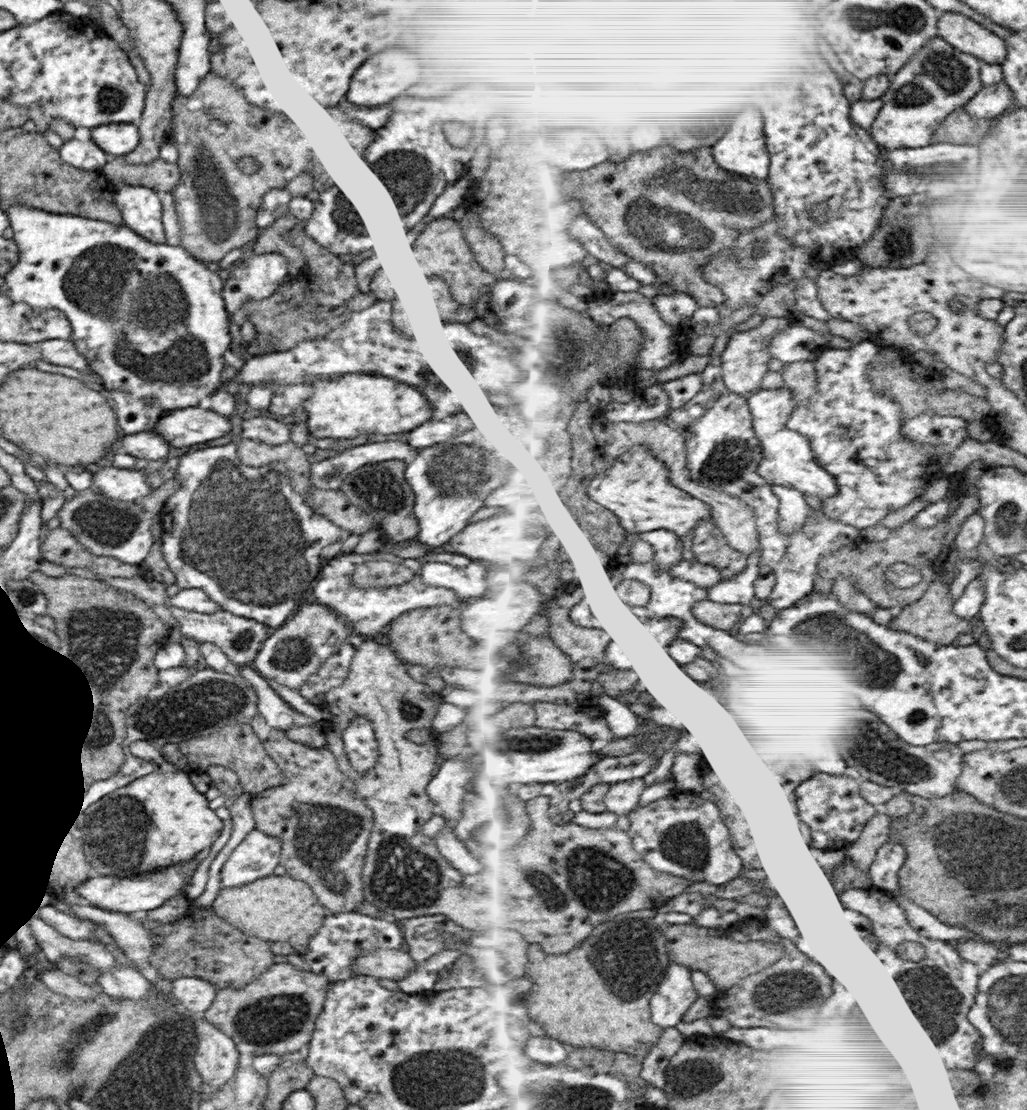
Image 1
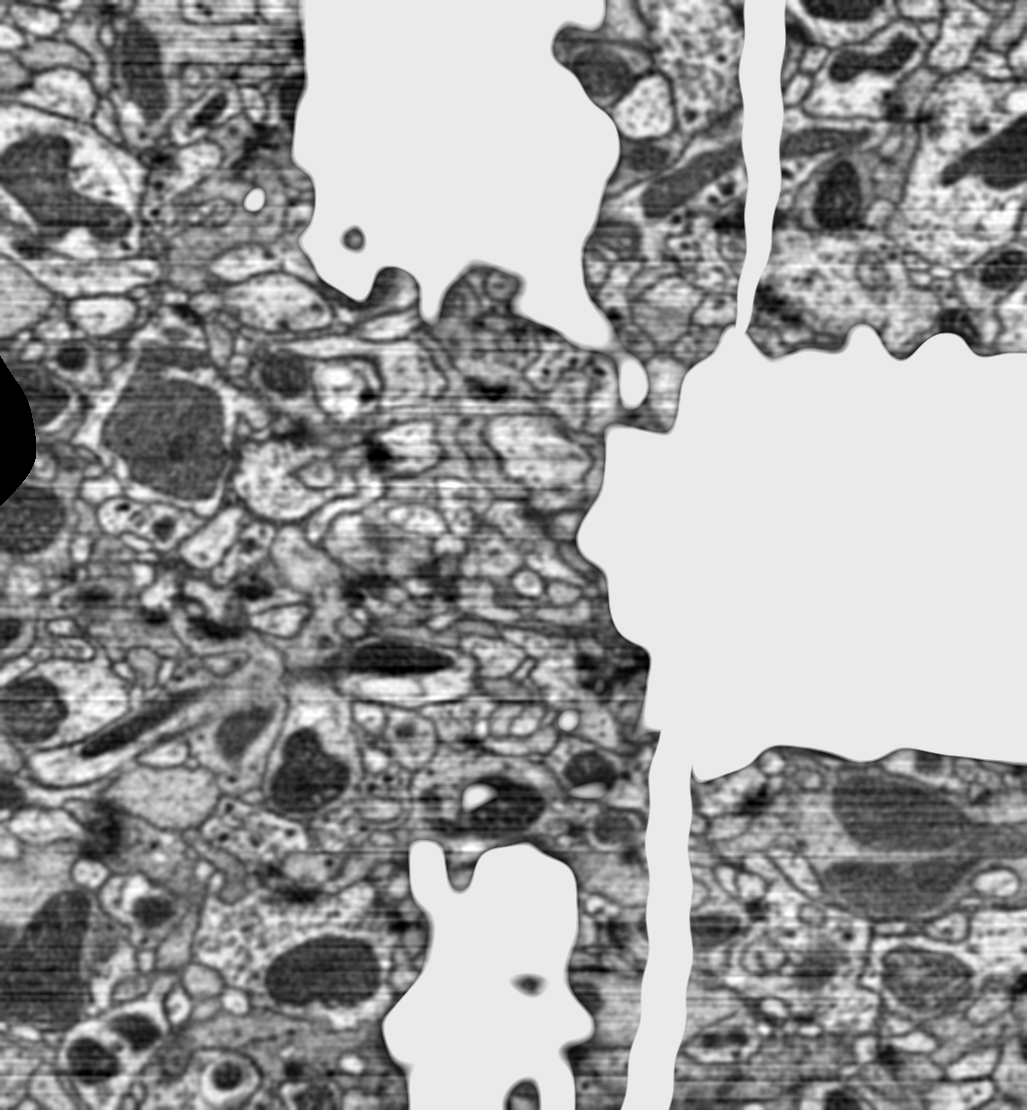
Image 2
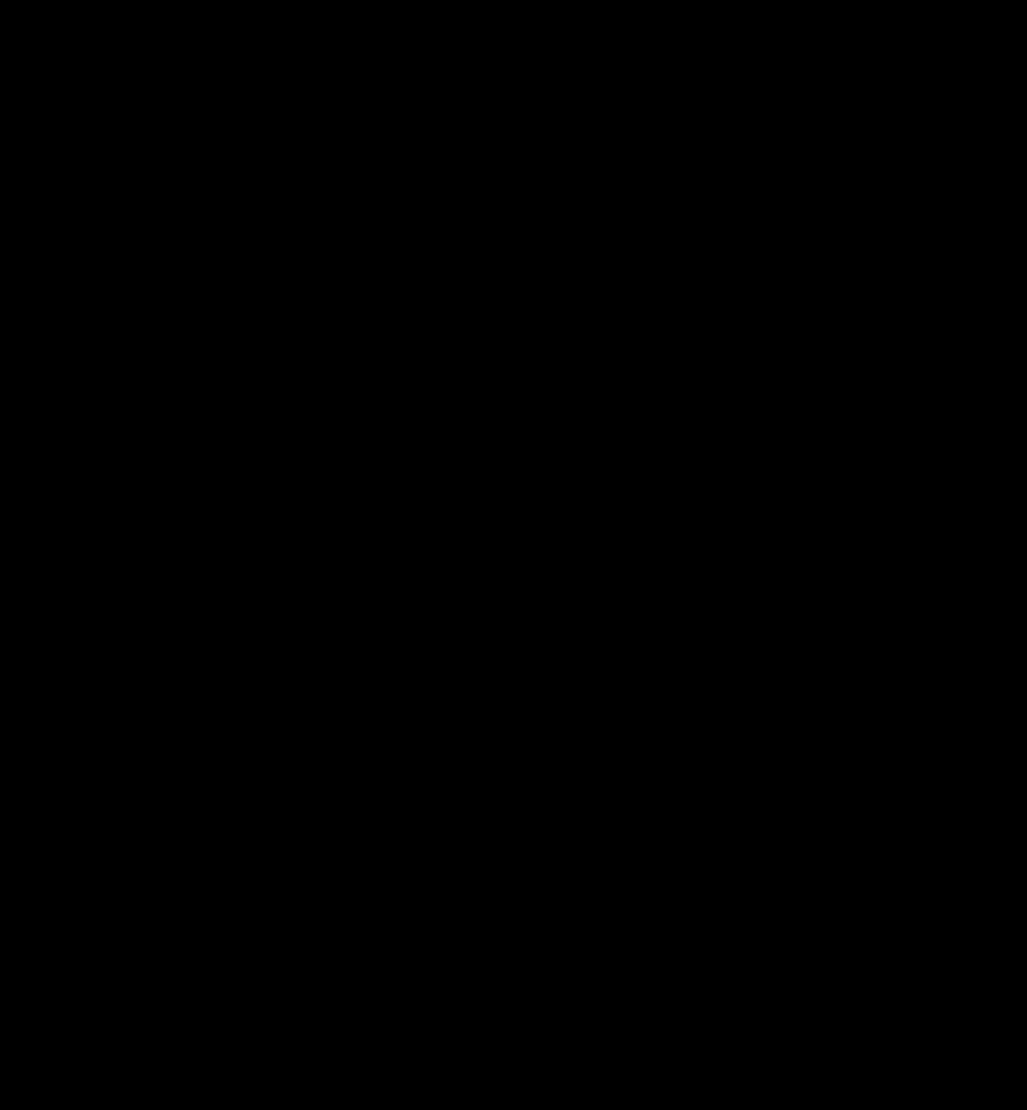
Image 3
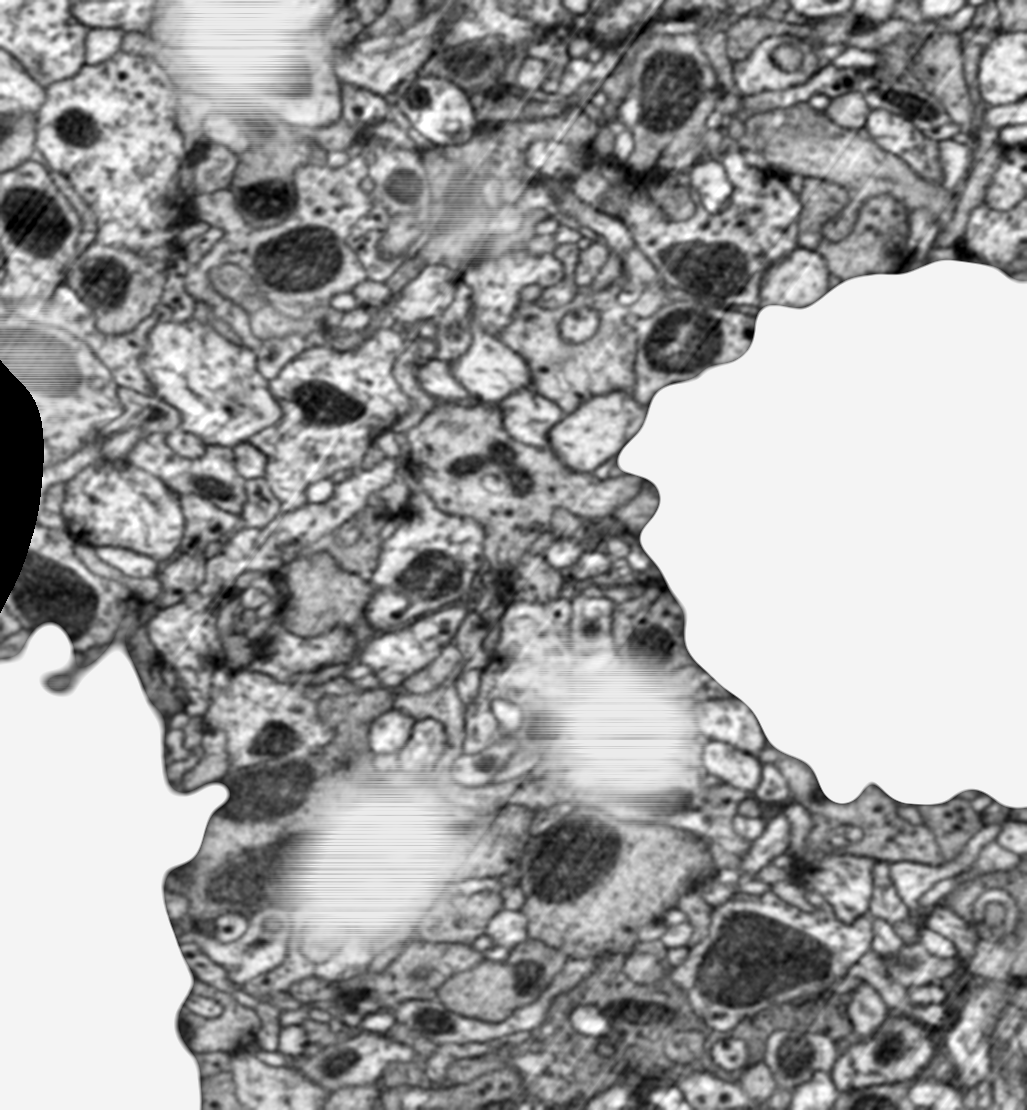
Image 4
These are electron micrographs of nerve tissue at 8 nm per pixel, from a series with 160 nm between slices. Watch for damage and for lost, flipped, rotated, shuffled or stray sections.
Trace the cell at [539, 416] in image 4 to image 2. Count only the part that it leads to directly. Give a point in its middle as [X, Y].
[614, 409]

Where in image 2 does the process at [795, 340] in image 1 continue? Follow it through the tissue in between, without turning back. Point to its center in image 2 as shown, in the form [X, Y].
[718, 310]

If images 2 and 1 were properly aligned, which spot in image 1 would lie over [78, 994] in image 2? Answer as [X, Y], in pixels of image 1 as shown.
[196, 1108]

